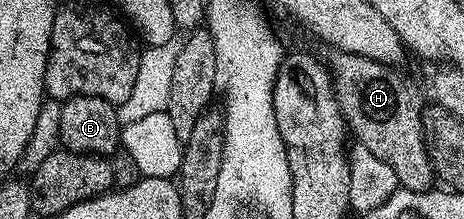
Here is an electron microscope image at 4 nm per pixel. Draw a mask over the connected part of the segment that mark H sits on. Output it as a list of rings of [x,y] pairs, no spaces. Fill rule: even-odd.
[[[335,52],[332,55],[331,62],[329,61],[331,83],[335,85],[335,99],[347,122],[350,137],[358,145],[369,148],[369,152],[373,152],[373,156],[377,156],[377,160],[385,160],[385,164],[389,164],[389,168],[393,168],[402,189],[412,195],[432,189],[436,185],[437,179],[423,139],[424,107],[419,106],[419,98],[411,91],[410,84],[386,62],[369,60],[360,54]]]

